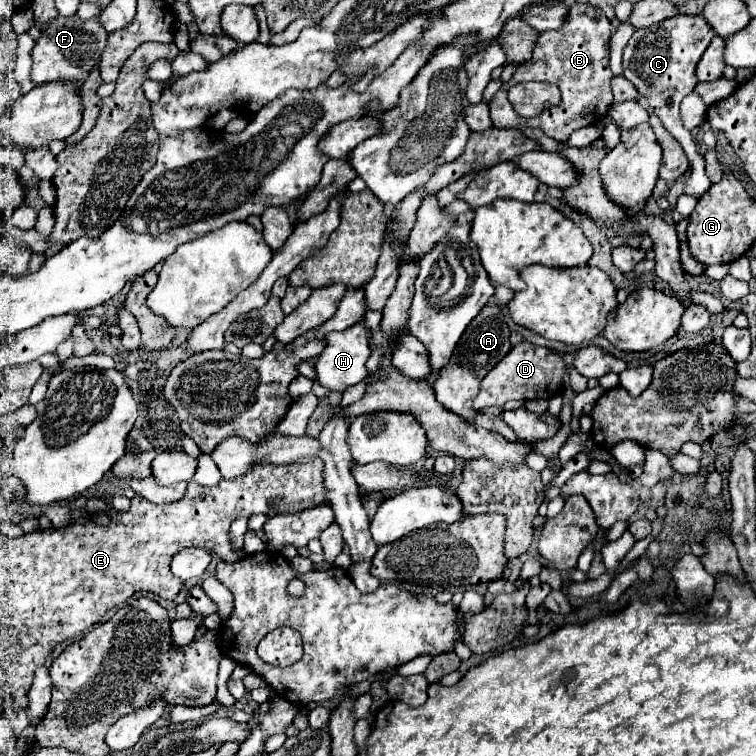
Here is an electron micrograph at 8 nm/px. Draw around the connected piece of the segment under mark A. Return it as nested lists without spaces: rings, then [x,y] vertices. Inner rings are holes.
[[[488,304],[480,310],[478,318],[470,322],[470,330],[462,334],[462,342],[458,342],[450,362],[438,370],[434,380],[434,392],[442,406],[446,406],[450,412],[474,420],[478,416],[476,410],[472,410],[470,400],[474,400],[474,394],[478,394],[478,386],[482,378],[512,350],[510,344],[510,328],[506,324],[506,318],[498,304]]]

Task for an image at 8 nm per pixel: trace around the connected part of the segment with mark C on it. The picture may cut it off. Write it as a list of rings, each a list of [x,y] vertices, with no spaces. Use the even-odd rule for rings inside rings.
[[[678,14],[650,28],[636,30],[624,48],[624,78],[628,78],[638,88],[638,92],[648,98],[652,112],[662,120],[664,128],[682,144],[692,164],[690,178],[684,184],[684,194],[694,196],[694,198],[700,198],[702,194],[706,194],[712,182],[704,170],[706,166],[704,156],[698,152],[698,146],[694,144],[692,134],[682,126],[680,102],[684,96],[688,96],[694,90],[698,82],[694,74],[698,58],[702,58],[712,38],[714,38],[714,30],[702,16]]]

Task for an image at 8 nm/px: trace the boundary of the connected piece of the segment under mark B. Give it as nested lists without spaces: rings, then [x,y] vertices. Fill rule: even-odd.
[[[574,2],[568,10],[564,24],[558,30],[538,34],[532,58],[520,64],[512,80],[506,82],[498,90],[498,94],[492,98],[490,118],[494,126],[502,126],[502,128],[516,128],[518,124],[534,126],[544,130],[546,136],[558,142],[566,142],[572,132],[588,124],[600,122],[612,104],[612,90],[610,90],[612,70],[608,66],[608,54],[606,54],[606,44],[610,34],[612,34],[610,20],[604,16],[602,10],[598,10],[588,2]],[[526,80],[554,82],[556,86],[560,86],[562,102],[558,106],[548,106],[542,114],[534,118],[522,118],[520,114],[514,112],[512,104],[508,102],[508,90],[514,84],[526,82]]]

